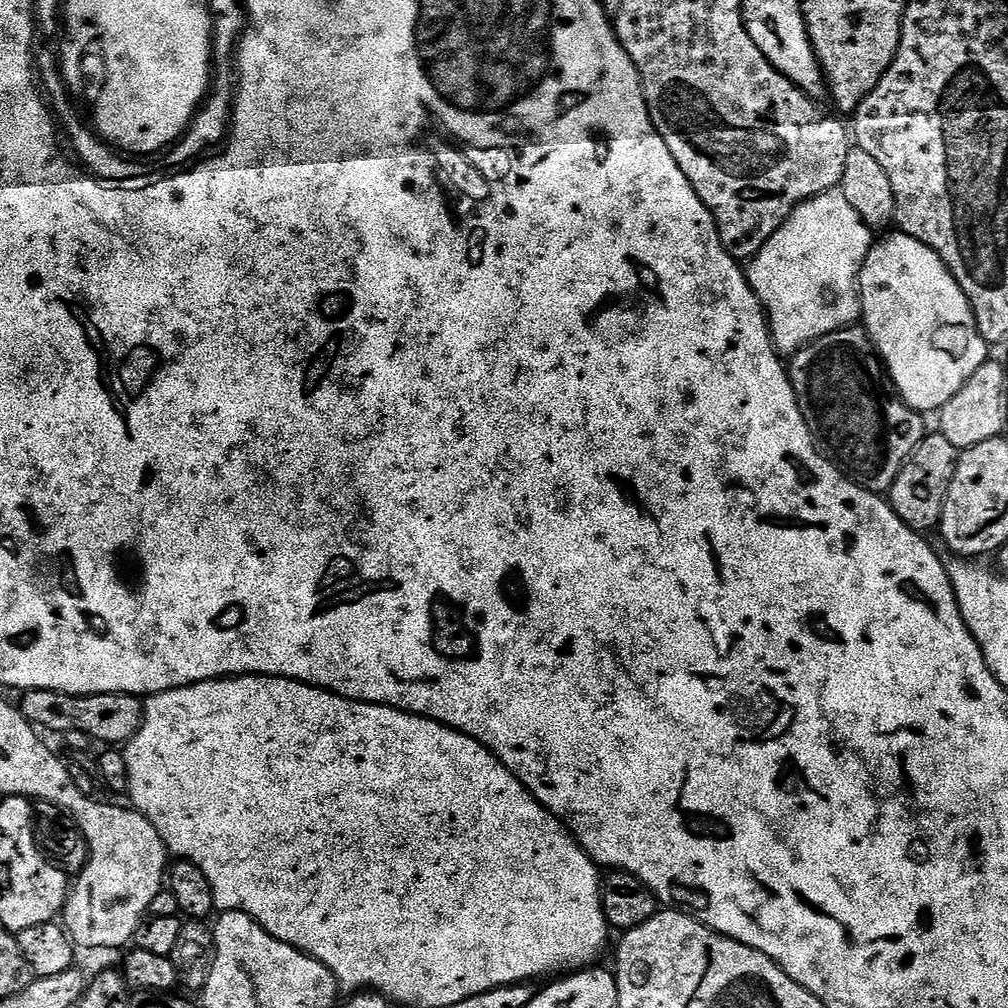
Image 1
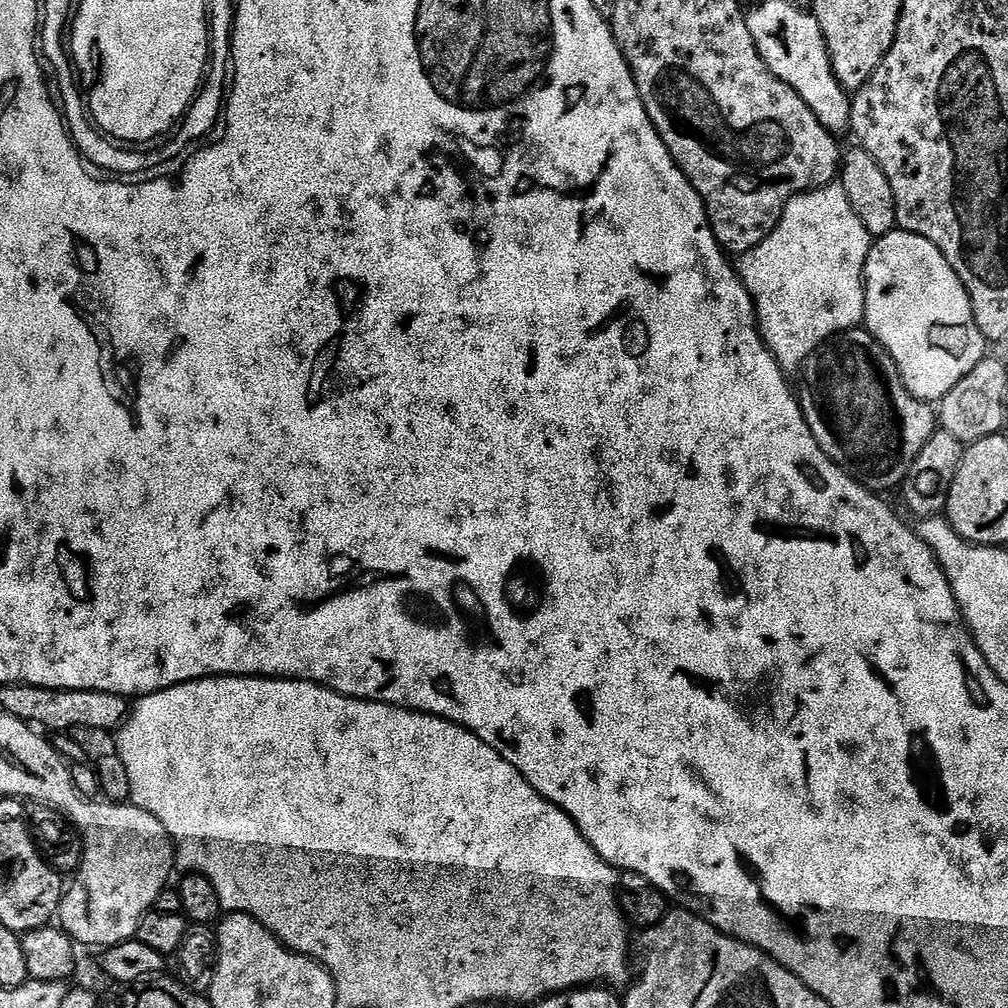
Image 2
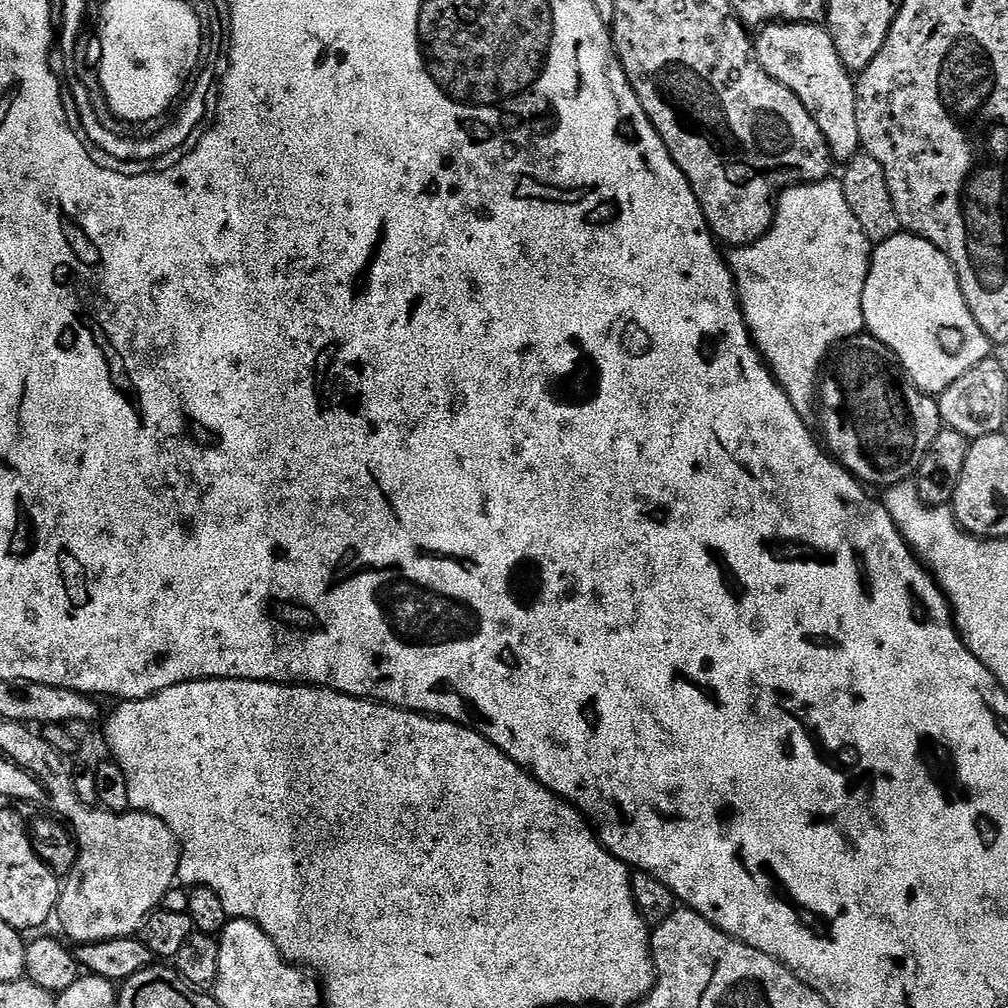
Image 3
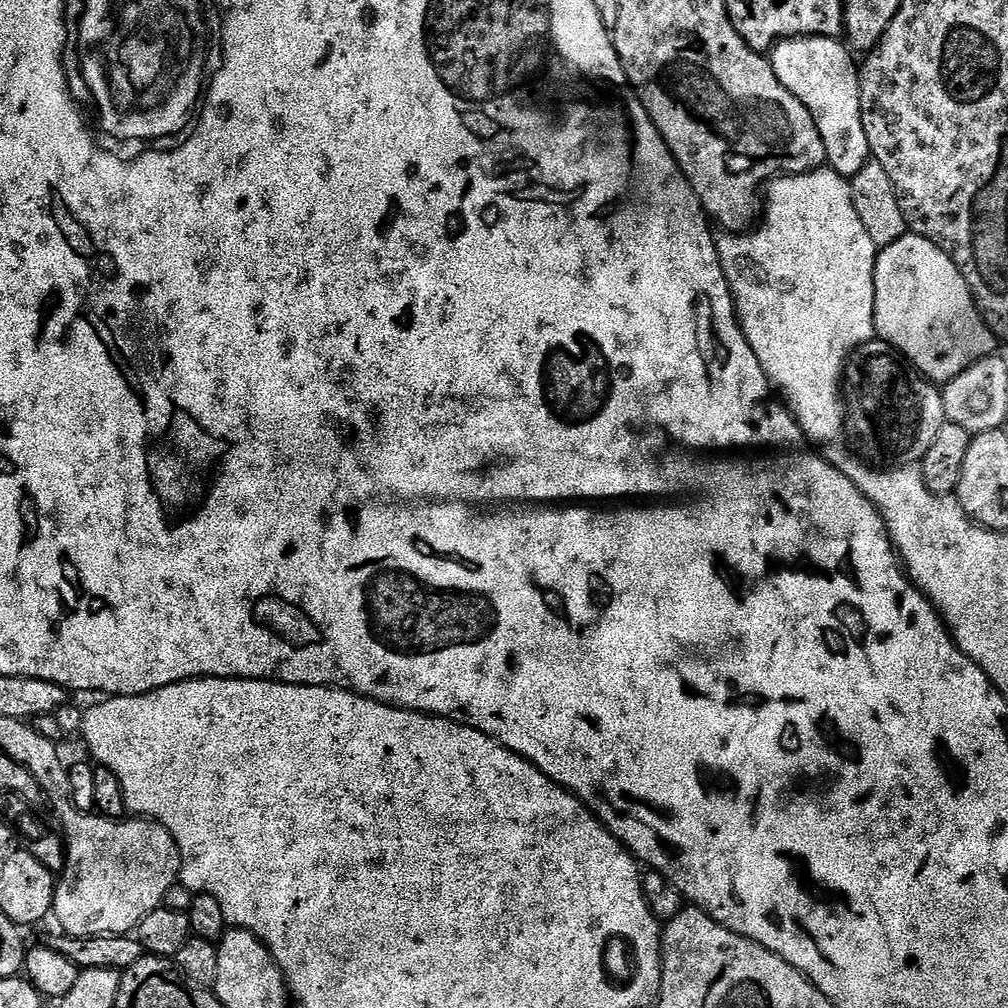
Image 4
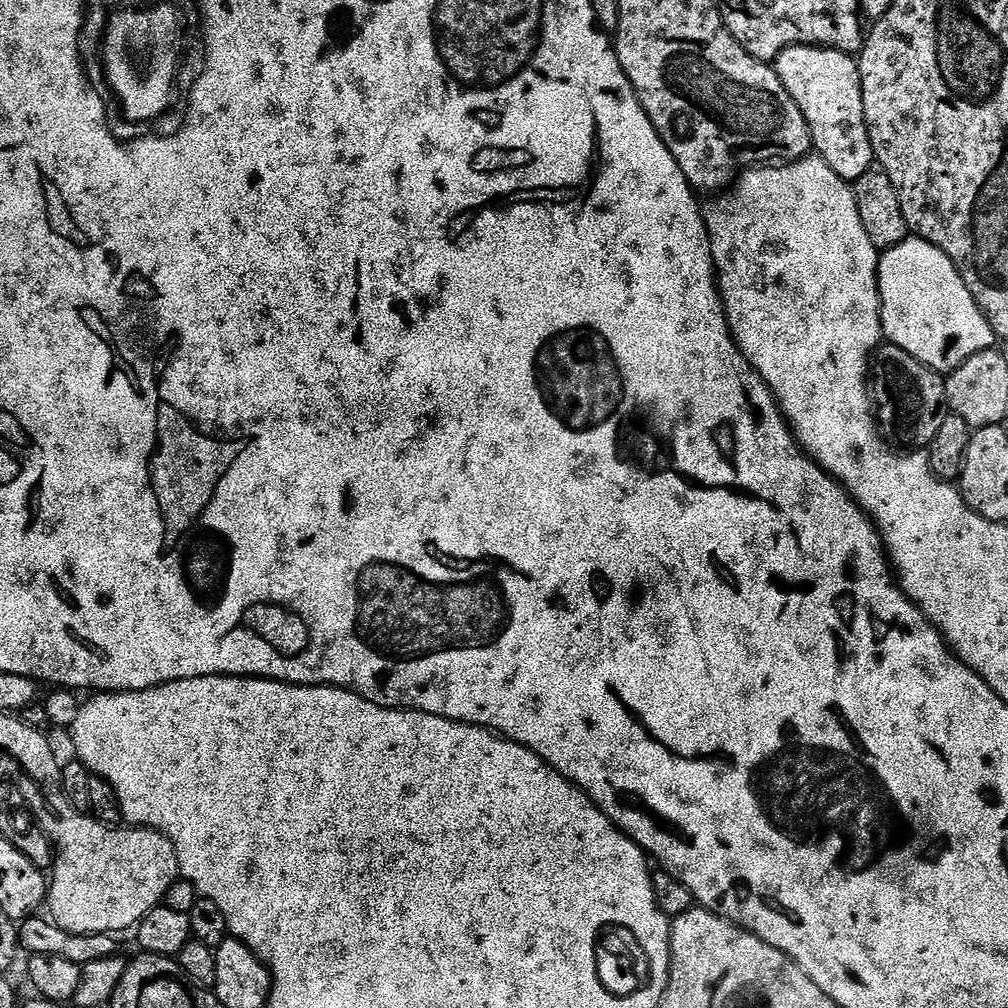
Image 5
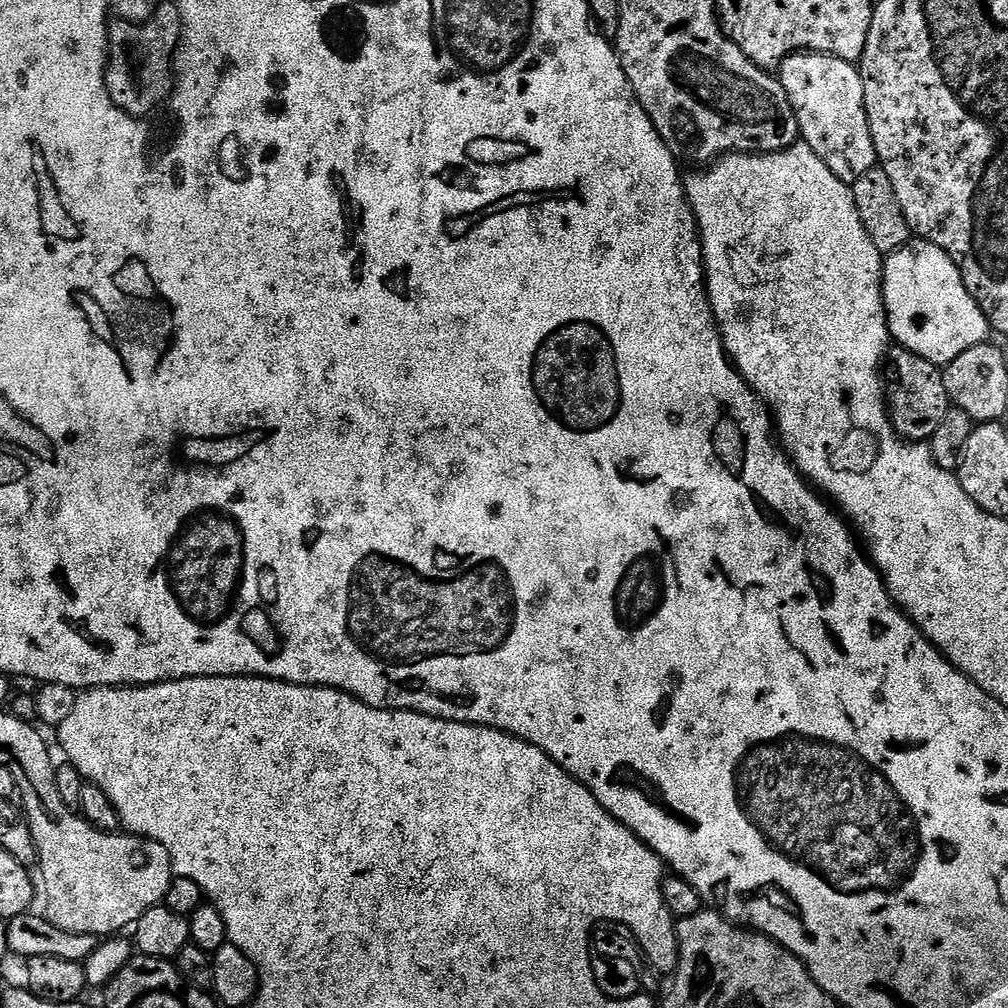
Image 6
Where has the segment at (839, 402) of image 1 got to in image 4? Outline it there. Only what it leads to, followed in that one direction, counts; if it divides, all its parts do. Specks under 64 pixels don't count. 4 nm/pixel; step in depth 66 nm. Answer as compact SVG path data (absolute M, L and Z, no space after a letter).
M879 338L867 340L848 357L842 395L850 413L850 432L860 443L859 451L877 468L919 465L946 423L943 391L927 376L921 376L894 345Z

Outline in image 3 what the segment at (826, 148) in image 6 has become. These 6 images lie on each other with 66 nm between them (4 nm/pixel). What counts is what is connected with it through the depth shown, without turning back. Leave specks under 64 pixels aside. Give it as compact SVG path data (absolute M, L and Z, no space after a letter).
M773 22L765 24L755 33L758 62L782 86L786 86L799 98L802 106L810 110L810 118L818 122L822 138L830 146L833 161L847 162L861 155L858 138L858 110L856 109L856 80L853 73L838 58L834 38L827 27L795 22Z

